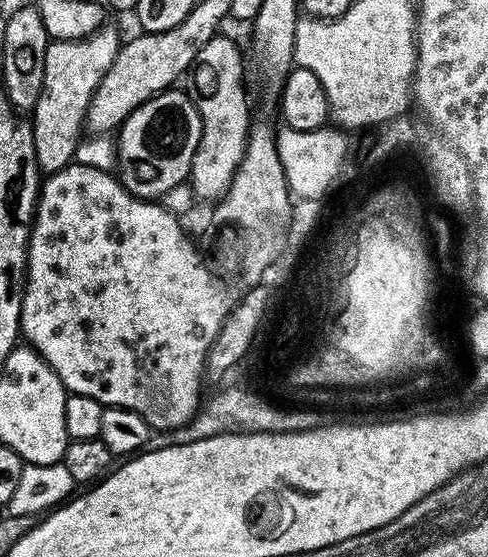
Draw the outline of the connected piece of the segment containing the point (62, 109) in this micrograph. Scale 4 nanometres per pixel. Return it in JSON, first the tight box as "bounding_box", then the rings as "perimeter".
{"bounding_box":[31,24,122,175],"perimeter":[[[112,24],[102,26],[78,42],[50,41],[47,60],[43,64],[43,92],[39,92],[39,104],[35,104],[31,115],[35,160],[42,175],[59,172],[74,161],[76,148],[86,129],[85,117],[95,88],[99,88],[99,80],[103,80],[107,68],[111,68],[122,41],[122,35],[117,35]]]}

